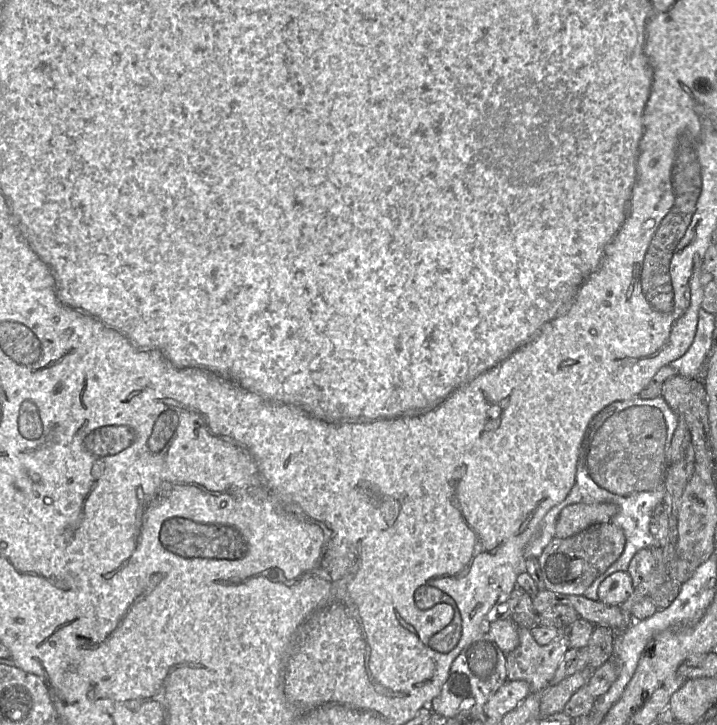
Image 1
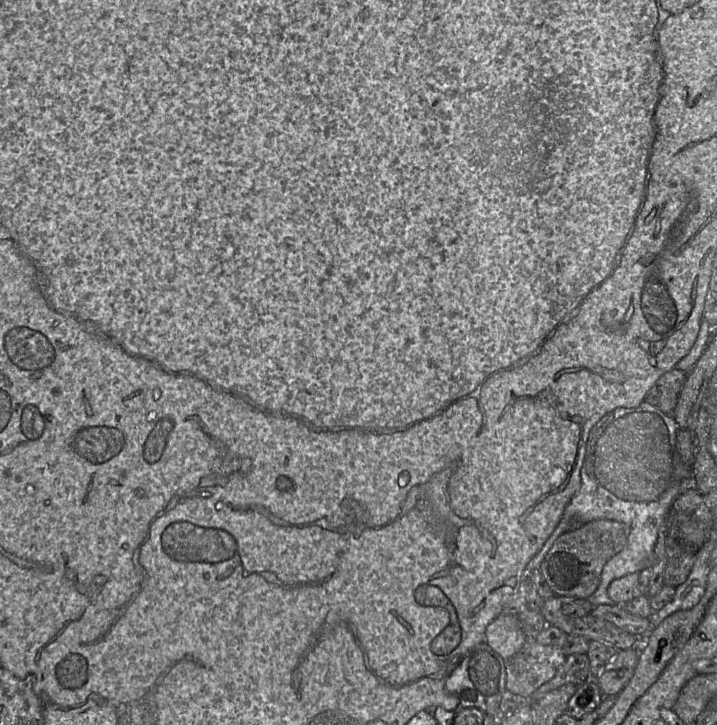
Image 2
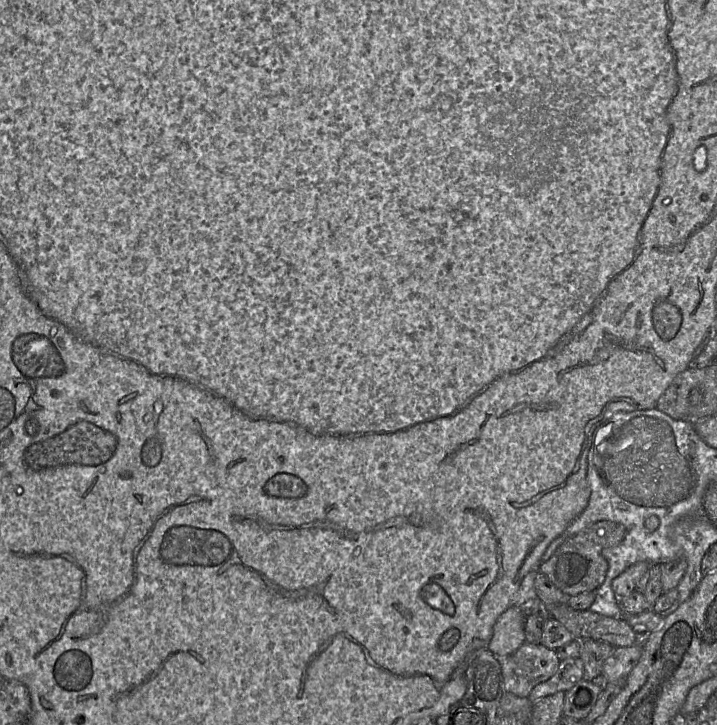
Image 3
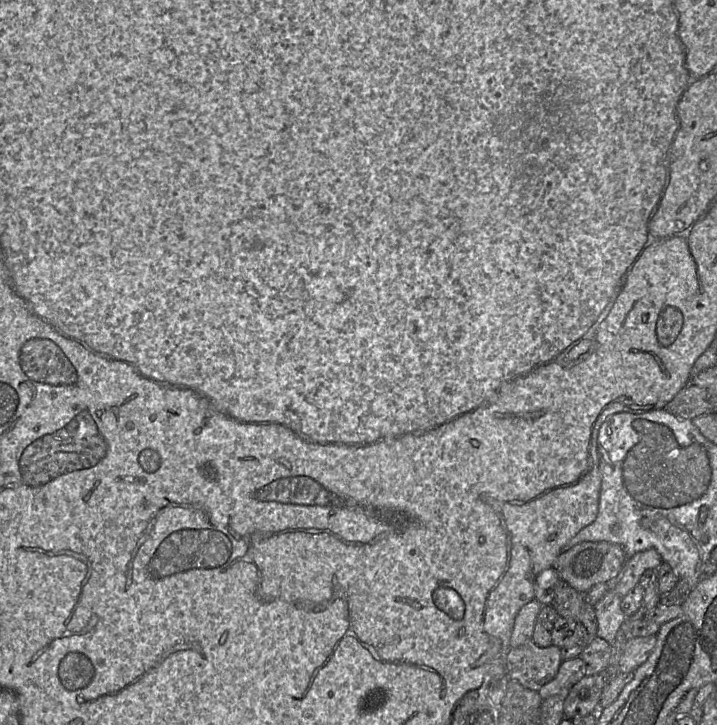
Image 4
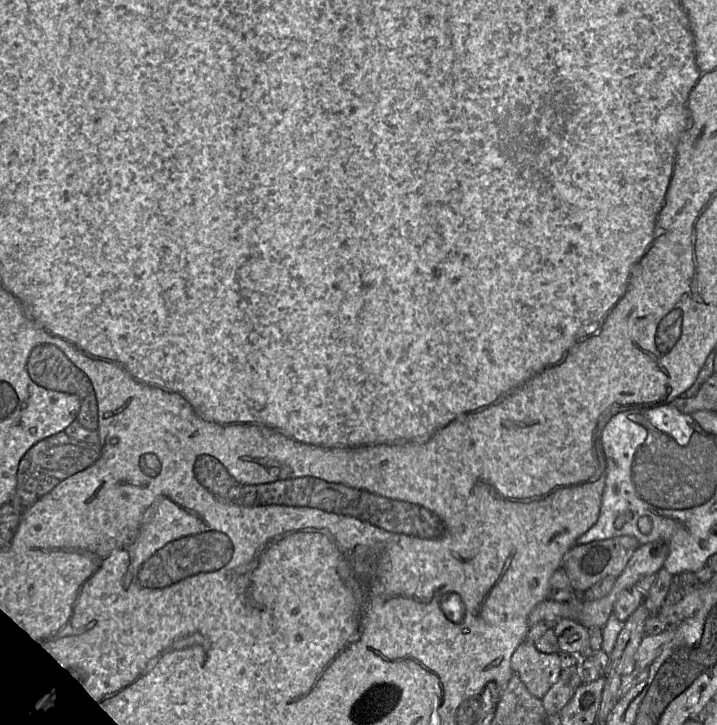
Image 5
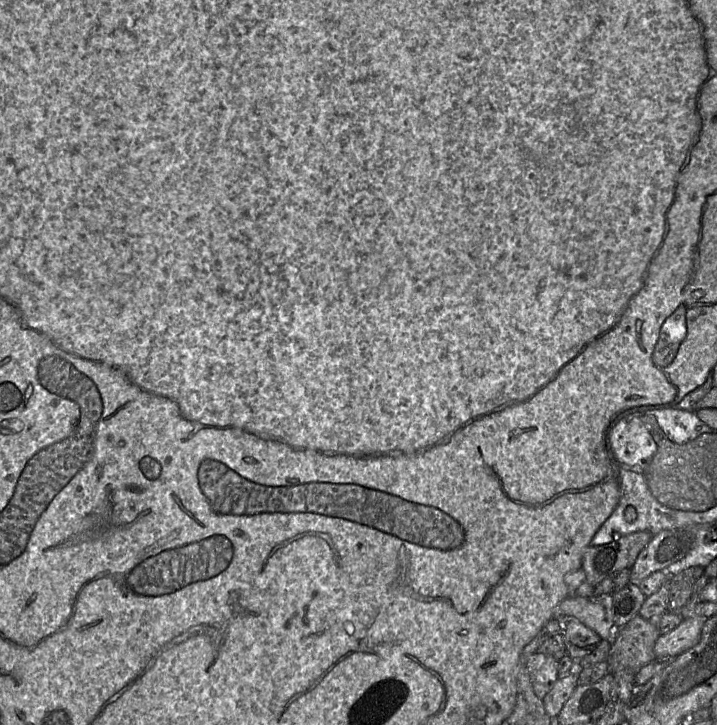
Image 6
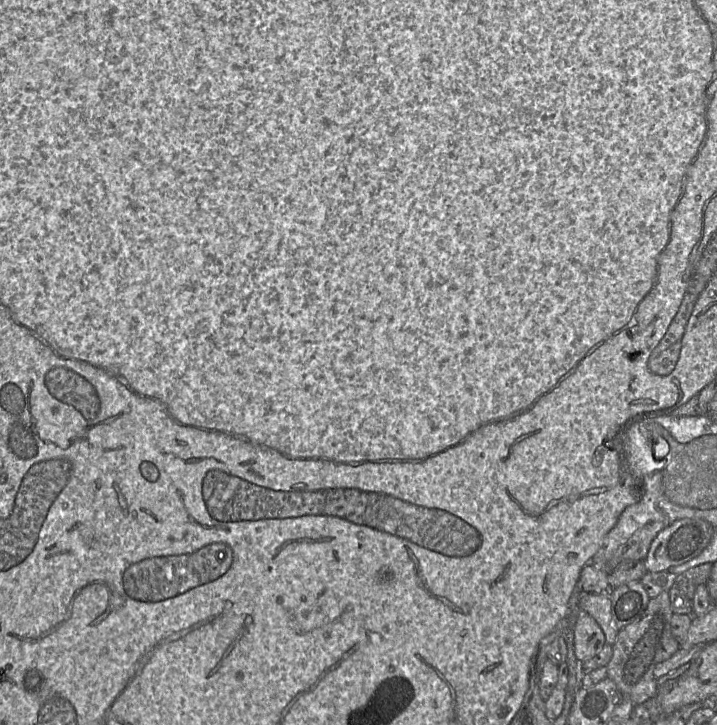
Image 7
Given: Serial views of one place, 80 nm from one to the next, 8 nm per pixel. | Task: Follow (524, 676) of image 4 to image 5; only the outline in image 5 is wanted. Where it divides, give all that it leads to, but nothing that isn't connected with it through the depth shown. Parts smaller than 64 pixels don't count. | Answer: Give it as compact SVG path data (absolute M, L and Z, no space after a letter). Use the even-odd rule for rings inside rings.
M525 640L511 657L511 669L533 695L542 699L560 677L560 654L540 652Z

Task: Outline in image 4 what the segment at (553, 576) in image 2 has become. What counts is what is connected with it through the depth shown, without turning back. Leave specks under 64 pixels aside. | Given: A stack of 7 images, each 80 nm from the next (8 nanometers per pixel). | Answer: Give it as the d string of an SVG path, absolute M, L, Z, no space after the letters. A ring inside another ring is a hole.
M585 541L562 552L555 560L552 568L559 574L562 581L576 591L584 593L598 583L606 583L617 577L627 560L623 548L619 544L607 541Z

